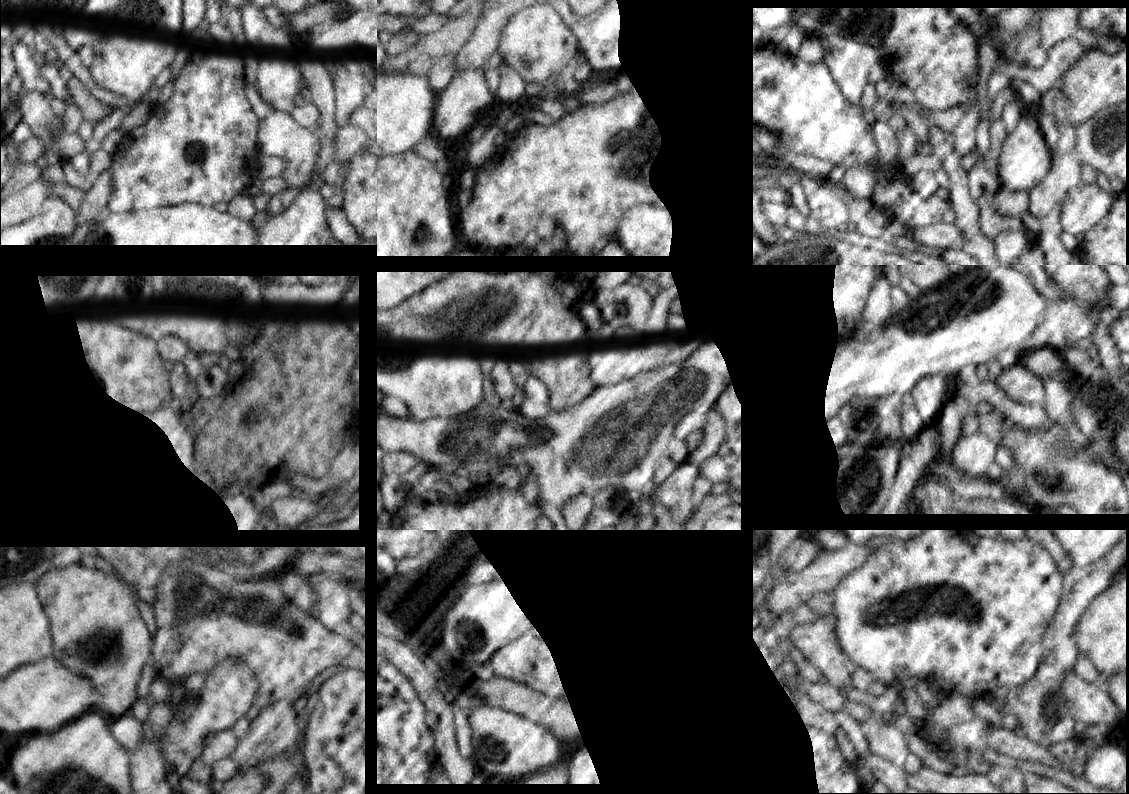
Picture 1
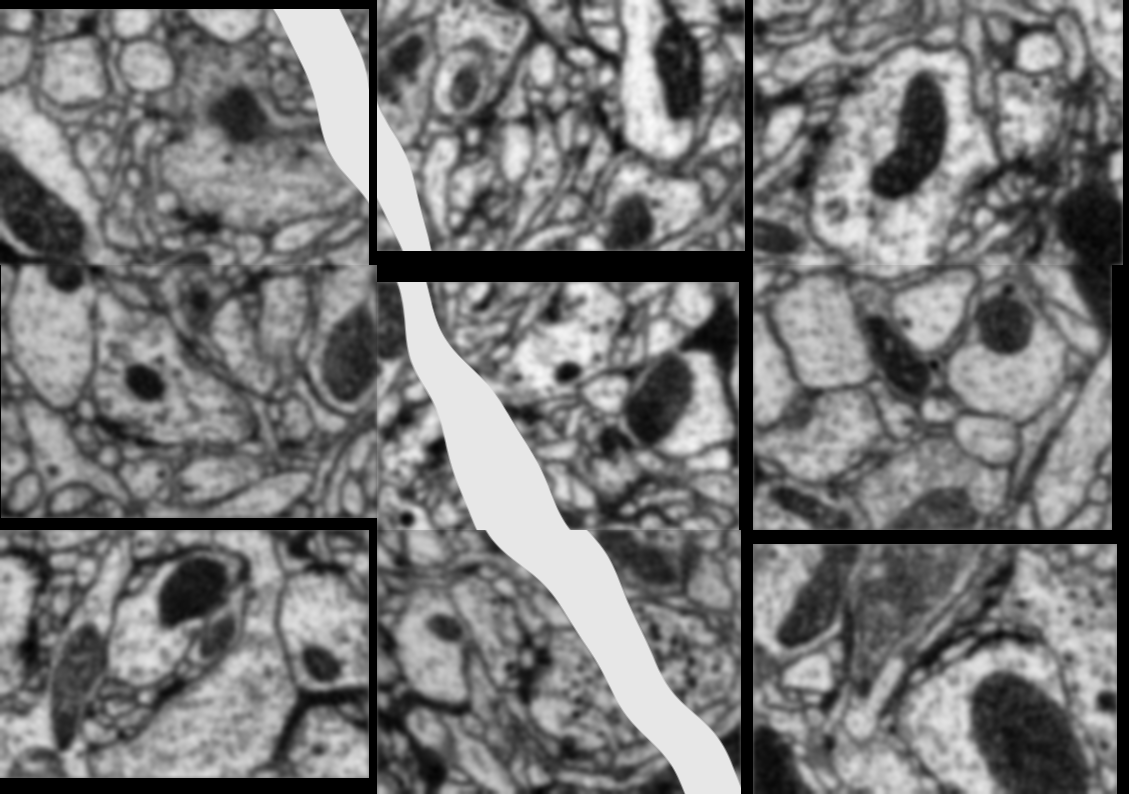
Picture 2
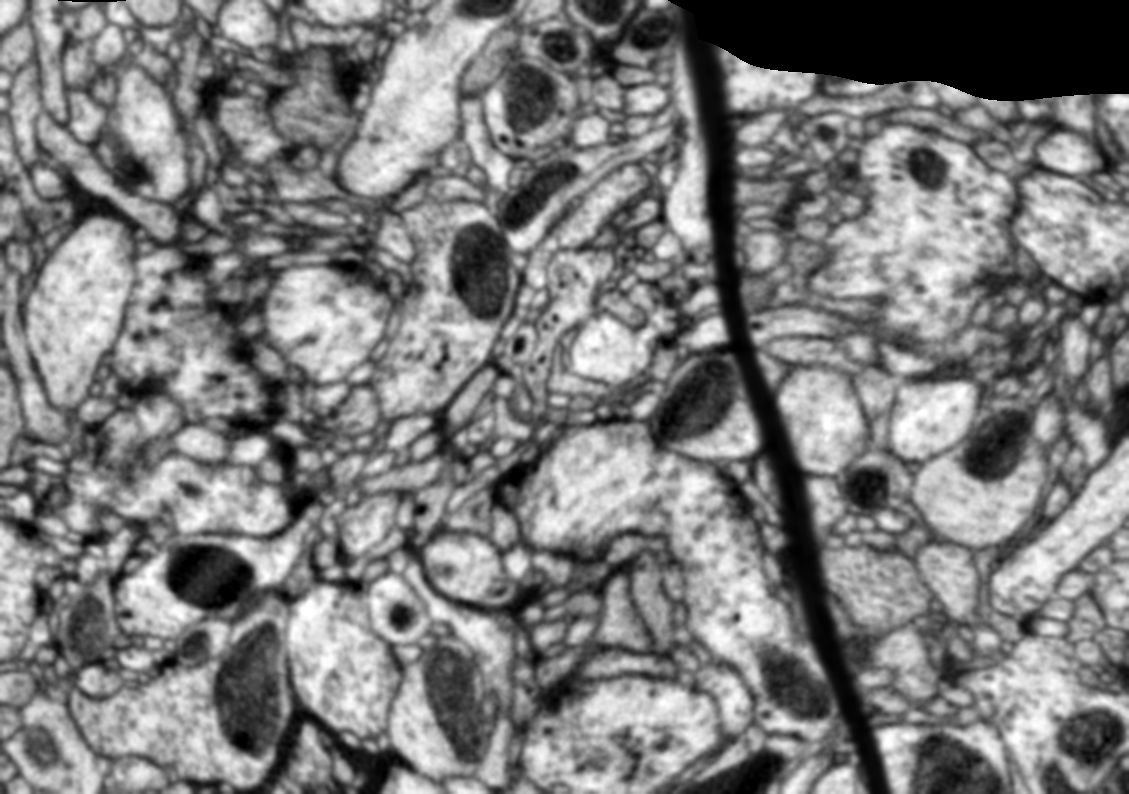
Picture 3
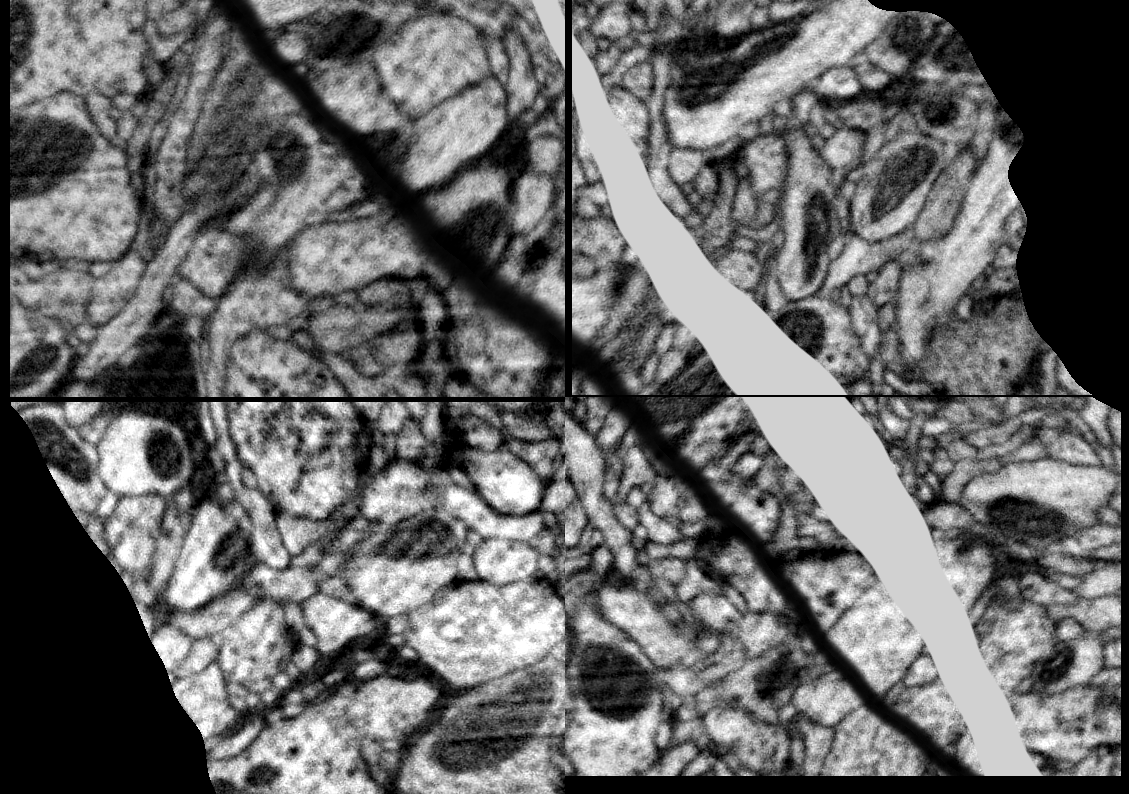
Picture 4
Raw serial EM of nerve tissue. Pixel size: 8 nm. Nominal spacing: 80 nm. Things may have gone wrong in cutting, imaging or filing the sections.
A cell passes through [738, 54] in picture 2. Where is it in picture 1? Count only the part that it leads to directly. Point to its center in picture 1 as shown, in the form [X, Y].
[896, 779]

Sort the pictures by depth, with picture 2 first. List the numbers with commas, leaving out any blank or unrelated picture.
2, 1, 4, 3

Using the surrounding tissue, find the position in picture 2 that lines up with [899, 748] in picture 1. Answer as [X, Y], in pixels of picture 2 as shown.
[787, 73]

